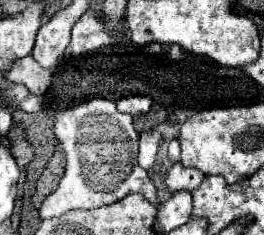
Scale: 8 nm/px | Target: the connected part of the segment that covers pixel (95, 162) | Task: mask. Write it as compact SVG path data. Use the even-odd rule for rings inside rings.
M94 97L68 109L54 113L54 135L64 145L66 171L58 189L46 197L40 207L40 217L60 217L74 209L98 209L120 201L128 193L142 193L158 207L156 187L146 169L138 165L138 133L132 117L118 113L116 103L106 97Z

